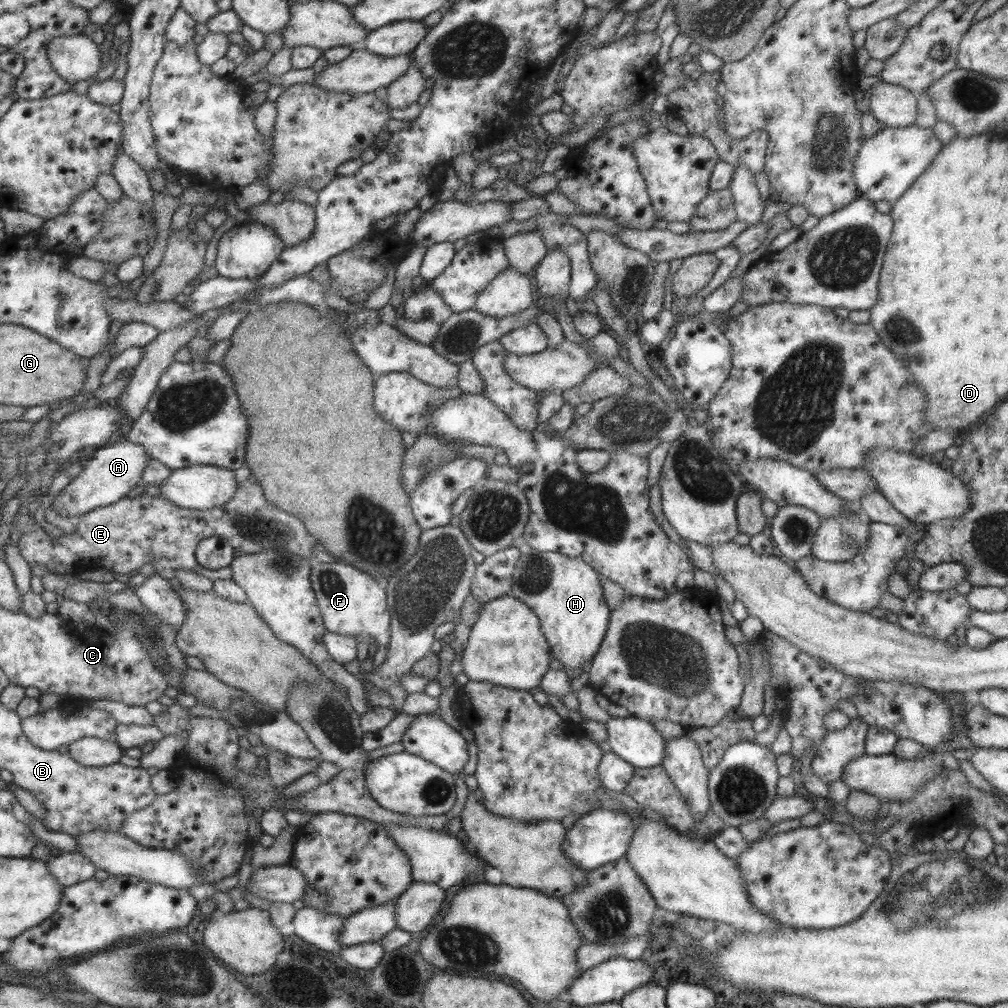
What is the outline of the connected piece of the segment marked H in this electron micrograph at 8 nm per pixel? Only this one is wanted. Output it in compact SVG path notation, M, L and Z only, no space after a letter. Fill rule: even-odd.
M533 552L529 555L520 555L511 577L511 590L509 594L524 602L529 610L539 620L539 631L549 645L553 658L559 660L563 671L581 670L581 666L591 660L599 650L599 645L607 631L609 624L609 611L602 595L600 582L597 580L598 572L587 566L581 559L573 559L551 552Z

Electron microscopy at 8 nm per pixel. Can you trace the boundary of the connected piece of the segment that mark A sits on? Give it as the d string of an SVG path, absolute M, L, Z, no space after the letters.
M124 437L99 447L94 457L83 461L79 474L68 478L57 496L53 496L50 508L60 518L78 517L98 507L105 507L125 498L129 490L141 483L141 473L146 460L151 459L147 451Z

